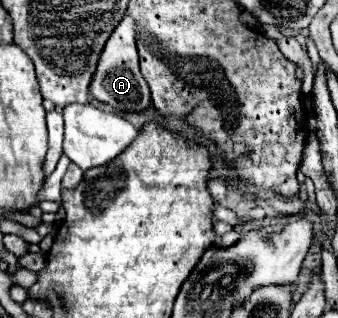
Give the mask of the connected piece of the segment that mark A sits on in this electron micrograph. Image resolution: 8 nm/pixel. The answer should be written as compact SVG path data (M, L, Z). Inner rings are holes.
M126 16L116 30L112 32L112 36L108 38L104 52L100 56L98 68L96 68L96 76L92 80L92 88L90 94L100 100L106 106L112 106L116 110L122 112L142 112L150 106L150 88L146 84L146 80L140 74L138 68L138 50L136 50L136 22Z

